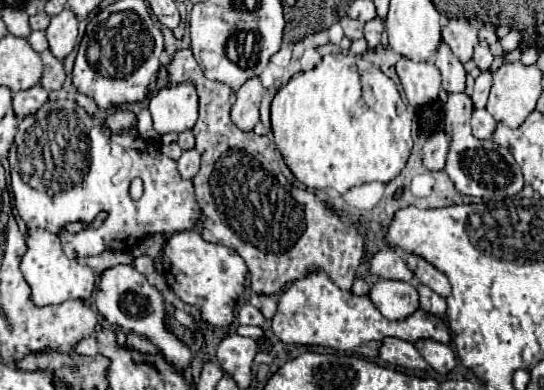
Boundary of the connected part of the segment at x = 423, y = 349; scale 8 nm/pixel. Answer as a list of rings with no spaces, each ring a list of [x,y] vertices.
[[[419,339],[415,341],[415,347],[437,373],[449,373],[455,367],[455,353],[449,345],[443,345],[433,339]]]

